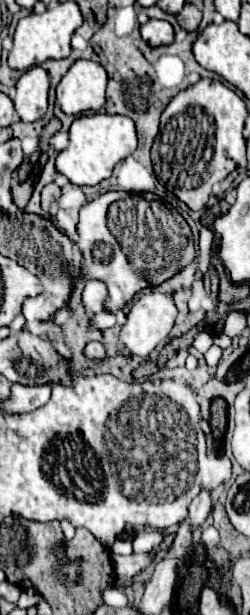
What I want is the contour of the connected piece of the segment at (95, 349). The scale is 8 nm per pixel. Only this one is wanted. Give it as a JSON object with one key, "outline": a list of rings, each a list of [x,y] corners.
{"outline":[[[92,341],[92,343],[88,343],[88,345],[86,345],[86,355],[88,355],[90,359],[98,361],[98,359],[104,359],[104,357],[106,357],[106,349],[104,349],[104,345],[102,345],[102,343]]]}

